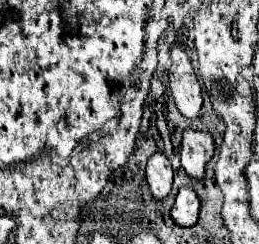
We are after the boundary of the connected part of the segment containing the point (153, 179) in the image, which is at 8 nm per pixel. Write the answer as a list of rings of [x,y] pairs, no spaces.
[[[156,152],[146,166],[146,180],[156,200],[162,200],[170,194],[172,178],[174,178],[174,170],[170,166],[170,160],[162,152]]]

